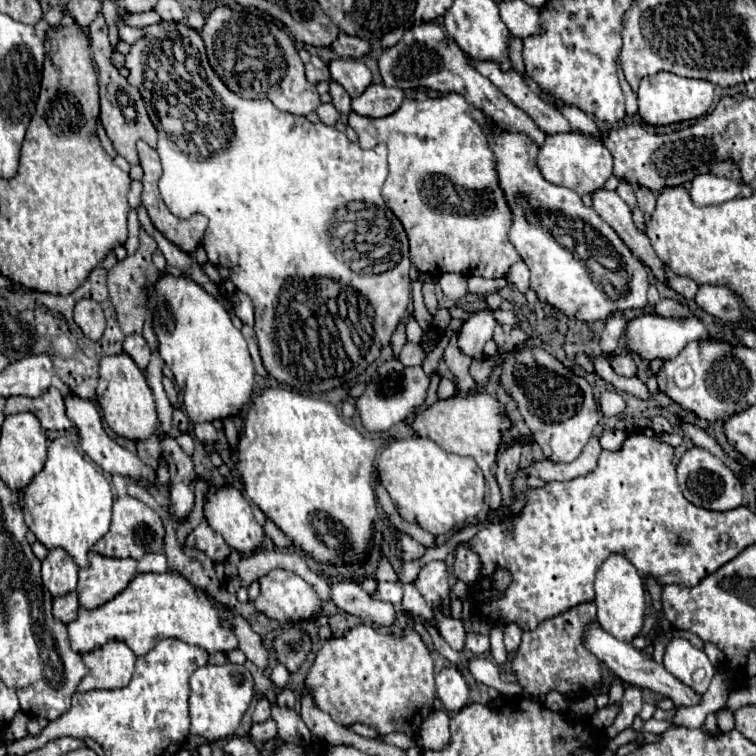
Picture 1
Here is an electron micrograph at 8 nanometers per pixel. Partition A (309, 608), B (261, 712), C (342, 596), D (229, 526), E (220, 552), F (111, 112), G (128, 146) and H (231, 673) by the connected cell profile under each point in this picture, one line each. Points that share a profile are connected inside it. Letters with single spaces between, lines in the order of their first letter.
A
B
C
D
E
F G
H

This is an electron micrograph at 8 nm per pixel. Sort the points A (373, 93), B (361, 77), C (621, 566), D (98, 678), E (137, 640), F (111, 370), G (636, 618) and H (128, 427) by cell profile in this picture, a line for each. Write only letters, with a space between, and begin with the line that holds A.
A
B
C G
D
E
F H

